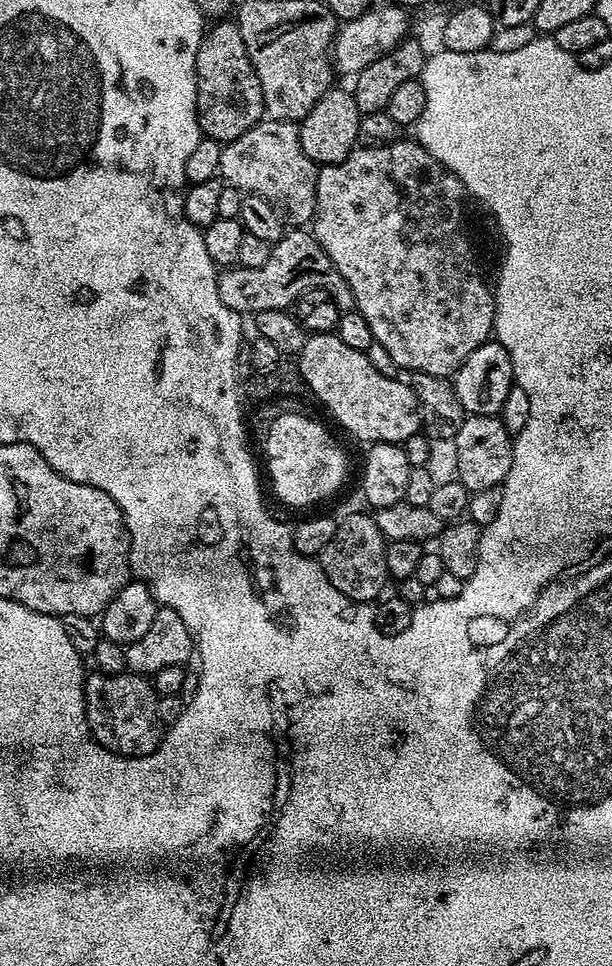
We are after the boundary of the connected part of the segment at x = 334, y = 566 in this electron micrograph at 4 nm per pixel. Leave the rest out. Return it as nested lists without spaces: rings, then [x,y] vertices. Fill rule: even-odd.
[[[352,512],[337,523],[334,538],[330,538],[330,542],[326,542],[320,551],[318,563],[324,577],[330,586],[334,586],[334,590],[338,590],[338,594],[353,602],[372,602],[385,591],[384,580],[389,579],[385,547],[386,541],[382,530],[378,530],[375,517],[370,514],[367,516],[364,512]]]

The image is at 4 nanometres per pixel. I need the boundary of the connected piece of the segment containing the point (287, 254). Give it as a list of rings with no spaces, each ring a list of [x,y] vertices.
[[[288,230],[272,245],[270,258],[257,268],[241,268],[233,266],[221,271],[216,277],[218,294],[230,310],[241,314],[255,314],[271,308],[287,309],[303,292],[311,288],[325,288],[334,298],[341,312],[355,309],[356,303],[352,297],[350,286],[342,274],[330,262],[326,250],[316,241],[315,236],[308,230]]]

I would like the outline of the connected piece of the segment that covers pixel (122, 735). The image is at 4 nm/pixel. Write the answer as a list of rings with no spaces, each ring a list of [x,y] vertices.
[[[99,670],[93,673],[93,676],[89,675],[84,682],[84,709],[88,711],[88,729],[92,731],[93,738],[121,758],[149,756],[156,751],[160,741],[164,739],[166,728],[159,720],[157,694],[151,679],[127,670],[113,676],[107,676]]]

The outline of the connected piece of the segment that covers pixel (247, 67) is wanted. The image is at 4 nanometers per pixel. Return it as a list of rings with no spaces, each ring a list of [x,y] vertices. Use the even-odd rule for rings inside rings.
[[[216,22],[205,31],[196,59],[196,121],[209,140],[227,142],[246,134],[265,119],[262,86],[246,54],[240,27],[235,22]]]

